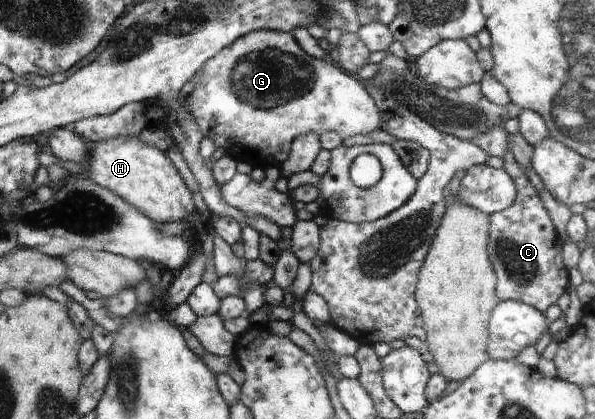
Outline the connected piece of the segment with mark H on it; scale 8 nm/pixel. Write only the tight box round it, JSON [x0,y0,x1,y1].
[88,137,196,226]

